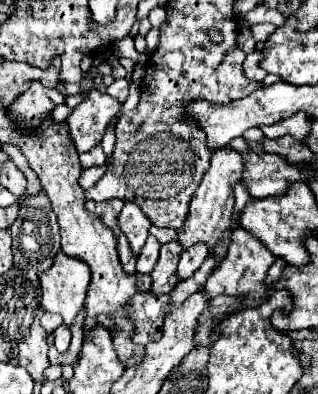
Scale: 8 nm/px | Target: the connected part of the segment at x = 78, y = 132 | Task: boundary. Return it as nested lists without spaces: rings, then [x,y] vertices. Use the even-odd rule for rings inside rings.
[[[91,90],[87,98],[77,104],[65,120],[77,152],[87,152],[97,146],[105,134],[105,128],[109,126],[113,116],[119,114],[119,110],[121,104],[115,102],[115,98],[101,94],[99,90]]]

